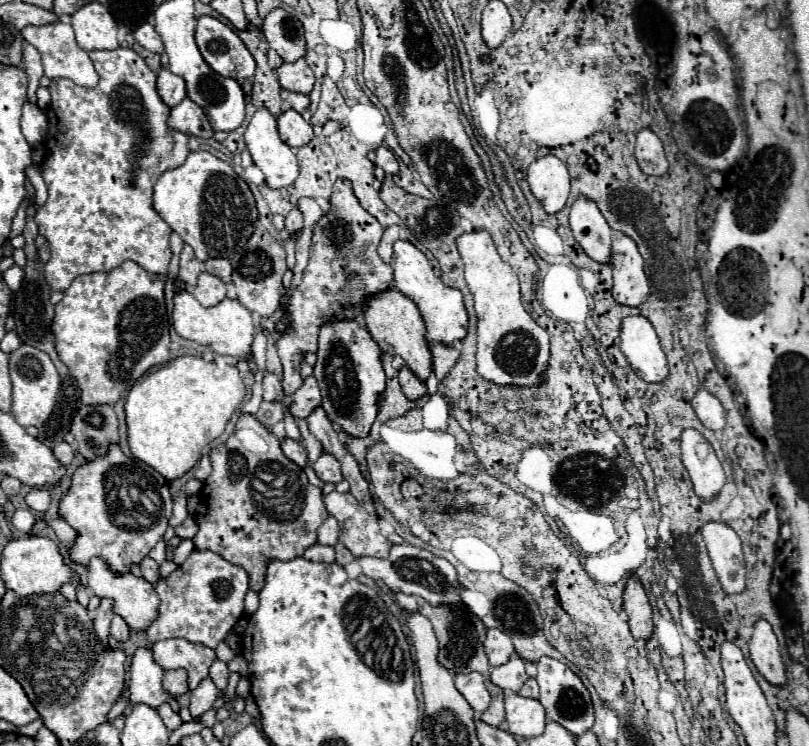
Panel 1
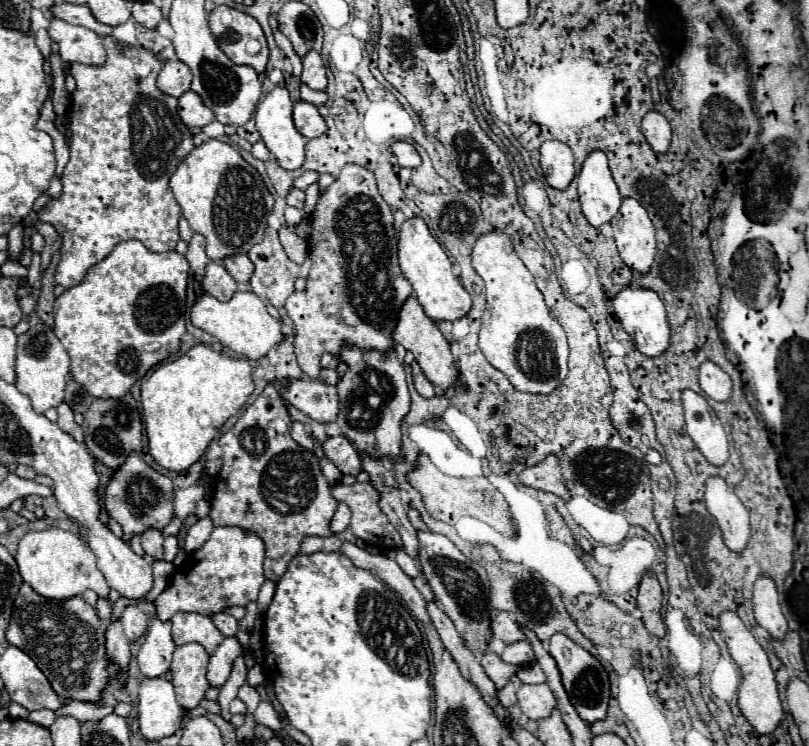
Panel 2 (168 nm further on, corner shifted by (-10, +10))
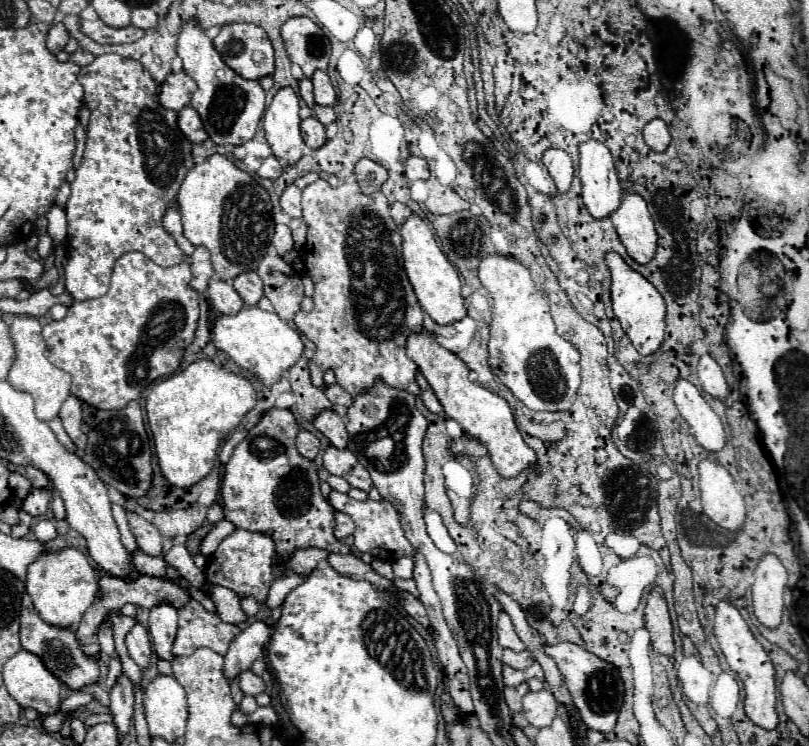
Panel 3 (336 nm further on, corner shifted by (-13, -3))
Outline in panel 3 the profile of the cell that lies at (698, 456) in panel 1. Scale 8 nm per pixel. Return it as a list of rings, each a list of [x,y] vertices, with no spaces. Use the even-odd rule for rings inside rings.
[[[679,378],[675,382],[673,400],[675,400],[681,416],[693,428],[697,442],[705,450],[717,452],[725,446],[725,430],[723,430],[721,418],[713,412],[713,408],[701,396],[701,392],[697,390],[695,384]]]

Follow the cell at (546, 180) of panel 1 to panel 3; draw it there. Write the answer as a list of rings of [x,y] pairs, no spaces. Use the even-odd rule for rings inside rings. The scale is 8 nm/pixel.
[[[547,148],[543,152],[543,164],[547,166],[553,182],[559,188],[559,192],[567,192],[569,186],[571,186],[571,178],[573,178],[573,162],[571,162],[571,156],[565,150]]]

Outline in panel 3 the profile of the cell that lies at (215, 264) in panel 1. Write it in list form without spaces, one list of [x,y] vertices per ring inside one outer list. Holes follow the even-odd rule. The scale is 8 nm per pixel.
[[[243,272],[233,280],[233,288],[239,292],[247,306],[255,306],[263,296],[263,282],[257,272]]]

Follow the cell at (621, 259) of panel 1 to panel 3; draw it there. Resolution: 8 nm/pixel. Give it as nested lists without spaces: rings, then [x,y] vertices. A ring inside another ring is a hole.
[[[621,192],[621,208],[613,212],[611,220],[627,248],[627,254],[639,264],[647,264],[657,250],[657,232],[647,210],[647,202],[637,192]]]

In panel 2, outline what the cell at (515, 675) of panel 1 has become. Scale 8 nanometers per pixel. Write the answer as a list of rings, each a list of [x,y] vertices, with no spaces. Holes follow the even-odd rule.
[[[518,641],[518,643],[506,645],[506,649],[502,653],[502,659],[510,665],[516,665],[516,667],[522,667],[522,665],[528,665],[528,663],[536,661],[534,651],[532,651],[528,641]]]

